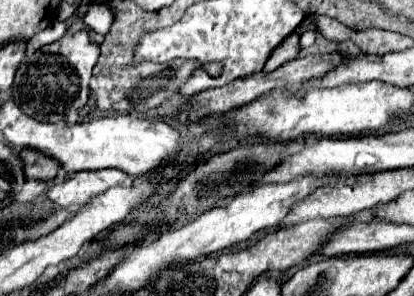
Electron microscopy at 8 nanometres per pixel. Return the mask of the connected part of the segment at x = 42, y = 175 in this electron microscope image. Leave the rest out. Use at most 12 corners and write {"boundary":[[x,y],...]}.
{"boundary":[[19,152],[25,180],[53,182],[59,164],[39,152]]}

